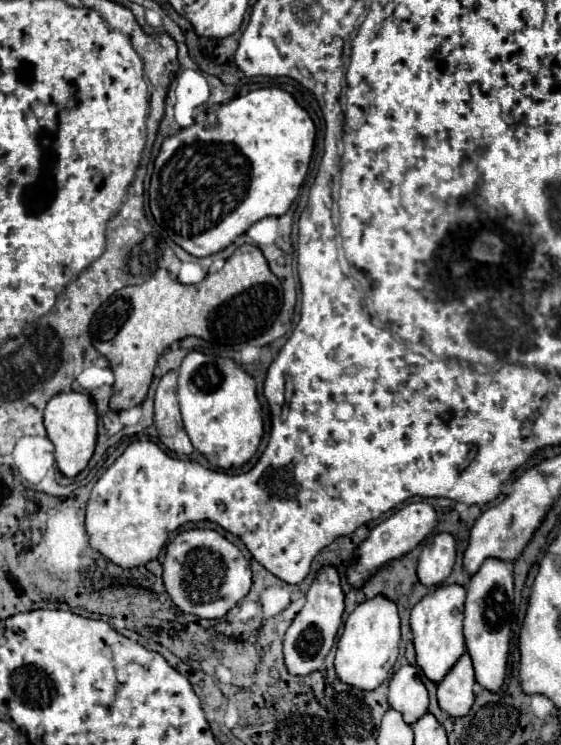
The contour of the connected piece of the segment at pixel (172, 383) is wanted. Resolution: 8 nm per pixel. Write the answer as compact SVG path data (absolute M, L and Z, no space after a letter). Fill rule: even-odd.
M170 371L160 379L156 397L154 397L154 425L160 441L170 451L174 451L178 457L188 457L194 447L182 425L176 383L178 383L176 371Z

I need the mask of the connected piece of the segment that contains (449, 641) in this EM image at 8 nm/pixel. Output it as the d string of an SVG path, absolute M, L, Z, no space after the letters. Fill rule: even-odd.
M440 585L428 595L424 595L414 605L410 615L410 629L414 633L414 649L416 649L416 665L436 685L444 679L444 675L454 667L454 663L466 651L464 635L462 635L464 599L466 599L466 591L462 585Z

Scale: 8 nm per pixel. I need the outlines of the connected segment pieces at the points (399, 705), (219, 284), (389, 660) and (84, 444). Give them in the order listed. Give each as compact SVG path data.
M404 665L394 673L388 687L388 703L402 713L408 725L416 723L428 711L428 691L416 667Z
M256 245L238 247L232 253L232 257L226 259L220 271L206 275L198 285L182 285L176 281L176 277L166 273L166 269L158 269L150 277L150 281L116 291L100 305L100 309L96 311L90 323L92 345L98 353L102 353L108 359L108 367L116 377L112 385L114 393L110 397L110 409L114 411L132 409L146 399L156 361L162 355L162 351L168 349L174 341L180 341L184 337L200 337L204 341L222 343L222 345L246 343L270 329L270 325L280 313L280 307L282 307L282 285L278 277L270 273L266 259L262 257L262 251Z
M378 595L366 603L360 603L344 623L342 637L338 639L336 649L336 675L342 683L358 687L362 691L376 689L392 671L400 645L400 617L396 605Z
M58 393L54 395L46 409L44 409L44 427L46 435L54 445L54 457L56 457L56 467L62 475L66 477L76 477L90 461L96 445L96 407L86 393Z

